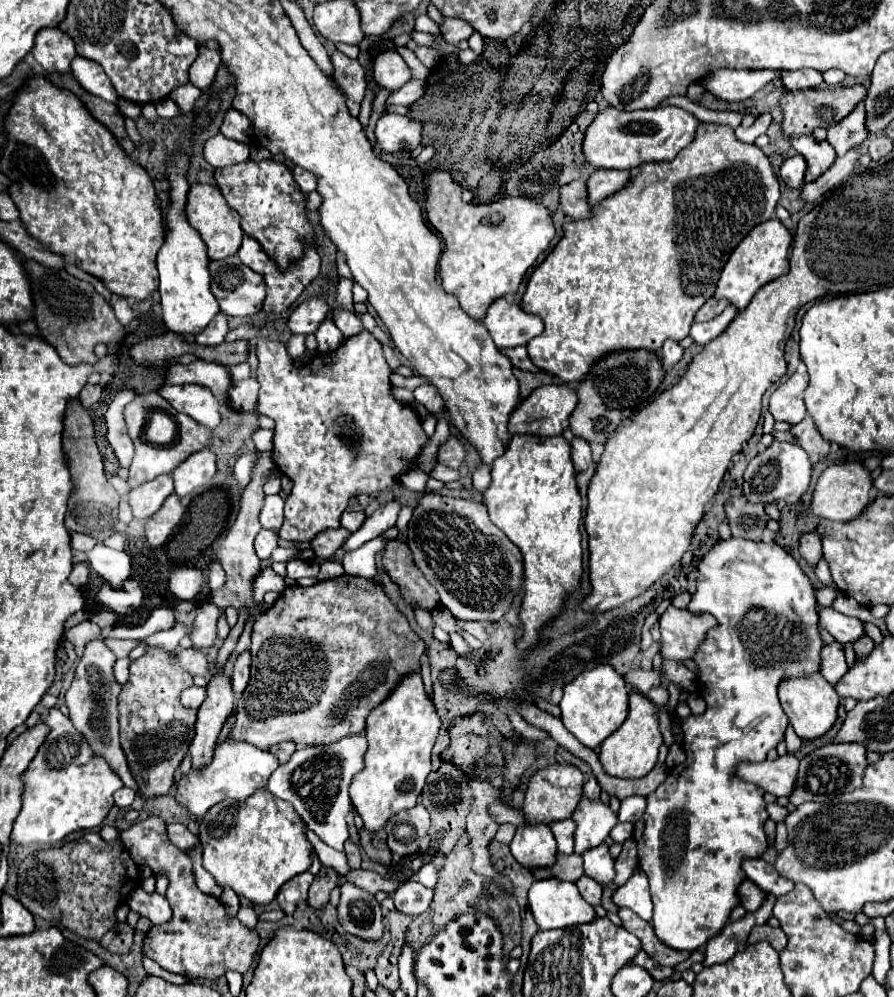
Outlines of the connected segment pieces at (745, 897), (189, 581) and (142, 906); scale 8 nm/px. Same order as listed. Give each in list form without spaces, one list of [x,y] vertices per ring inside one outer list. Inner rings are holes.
[[[744,879],[738,889],[738,897],[740,897],[740,905],[746,911],[756,911],[762,905],[766,893],[762,889],[758,889],[750,879]]]
[[[180,567],[170,573],[170,591],[184,601],[190,601],[202,585],[202,575],[198,569],[192,567]]]
[[[136,889],[130,899],[128,899],[128,907],[136,913],[140,913],[142,917],[148,917],[152,921],[152,925],[162,925],[166,921],[170,921],[172,917],[172,909],[166,901],[166,897],[158,895],[158,893],[144,893],[142,889]]]

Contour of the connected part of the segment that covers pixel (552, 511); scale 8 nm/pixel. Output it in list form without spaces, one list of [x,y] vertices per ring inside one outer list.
[[[514,435],[506,453],[492,463],[492,483],[484,491],[484,505],[492,523],[506,533],[506,537],[524,555],[526,595],[522,601],[520,621],[524,625],[524,637],[518,643],[520,649],[536,645],[538,631],[554,615],[560,613],[562,603],[570,591],[578,587],[582,575],[582,547],[580,547],[580,519],[582,501],[576,485],[576,469],[570,457],[570,443],[564,437],[538,437],[538,435]]]

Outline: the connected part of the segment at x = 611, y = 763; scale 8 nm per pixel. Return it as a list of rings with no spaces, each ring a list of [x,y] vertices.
[[[640,691],[630,693],[630,713],[628,719],[622,723],[620,729],[616,729],[602,745],[600,745],[600,763],[604,765],[608,775],[622,777],[622,779],[638,779],[644,777],[646,773],[652,771],[658,759],[660,745],[664,743],[662,733],[660,733],[660,723],[658,723],[658,709],[656,705],[642,695]]]

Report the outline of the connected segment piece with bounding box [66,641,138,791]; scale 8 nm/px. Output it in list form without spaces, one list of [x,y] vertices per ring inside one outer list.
[[[90,641],[84,649],[84,655],[76,667],[74,681],[70,689],[66,691],[66,705],[70,711],[70,721],[86,737],[90,749],[94,755],[104,757],[106,763],[118,773],[122,783],[126,787],[132,787],[138,791],[136,781],[132,779],[128,771],[128,763],[124,757],[124,751],[120,747],[120,733],[118,733],[118,695],[122,691],[122,685],[114,681],[114,661],[116,655],[104,645],[104,641]]]

